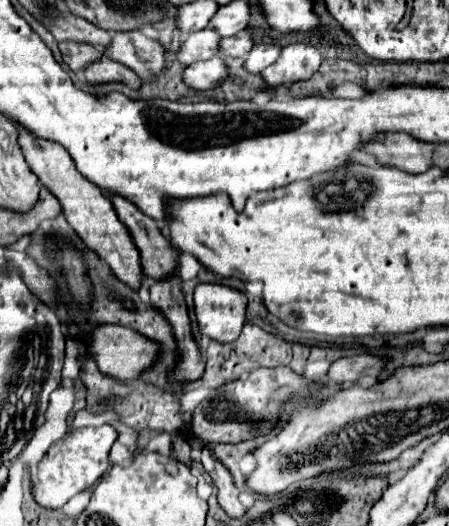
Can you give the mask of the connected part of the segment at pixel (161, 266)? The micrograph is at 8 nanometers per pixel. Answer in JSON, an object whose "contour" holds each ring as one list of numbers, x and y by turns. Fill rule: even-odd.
{"contour":[[110,196,122,224,128,226,136,248,140,250,140,260,144,274,152,280,166,280,168,272,178,270,178,256,170,242,162,236,156,222,144,216,136,206,120,196]]}

